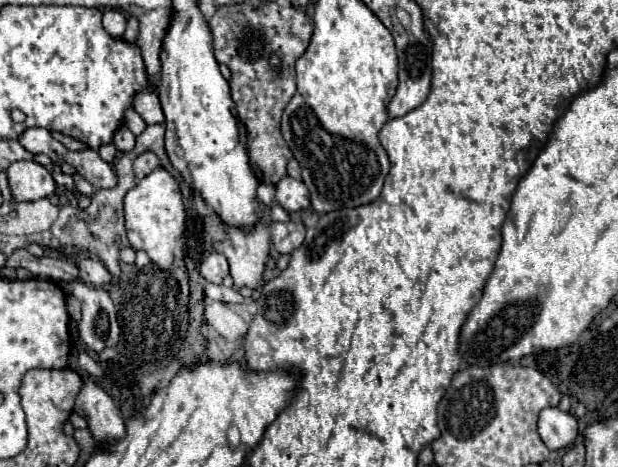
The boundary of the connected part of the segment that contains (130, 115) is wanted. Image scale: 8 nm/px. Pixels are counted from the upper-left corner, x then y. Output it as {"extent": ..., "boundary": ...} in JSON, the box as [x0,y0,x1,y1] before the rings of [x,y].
{"extent":[125,107,147,135],"boundary":[[[129,107],[129,109],[125,111],[125,125],[131,129],[131,133],[133,133],[133,135],[143,133],[143,129],[147,127],[147,125],[145,125],[145,121],[141,119],[141,115],[139,115],[133,107]]]}

